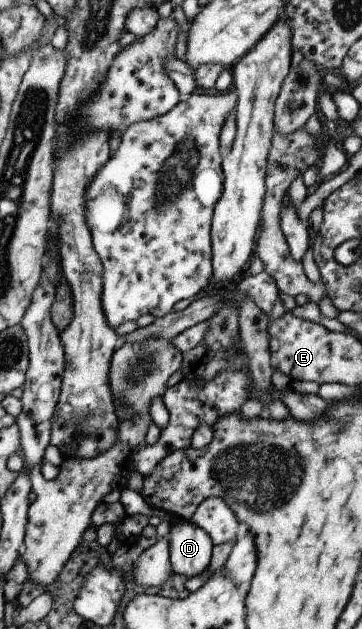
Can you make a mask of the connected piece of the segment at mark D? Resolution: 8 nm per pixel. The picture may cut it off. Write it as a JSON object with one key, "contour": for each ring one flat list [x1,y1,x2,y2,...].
{"contour":[[166,515,162,519,170,526,166,537,172,571,186,578,206,572,213,547,208,534,191,521,176,519,171,522]]}

